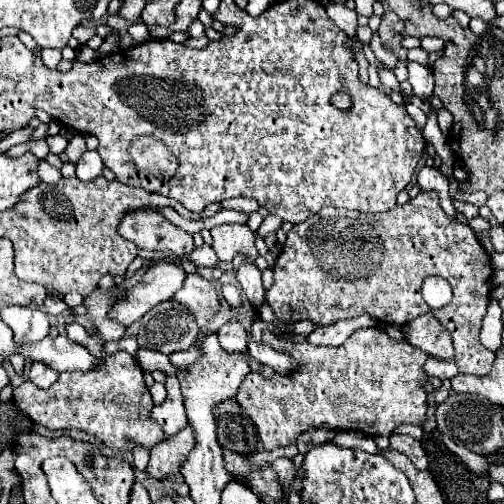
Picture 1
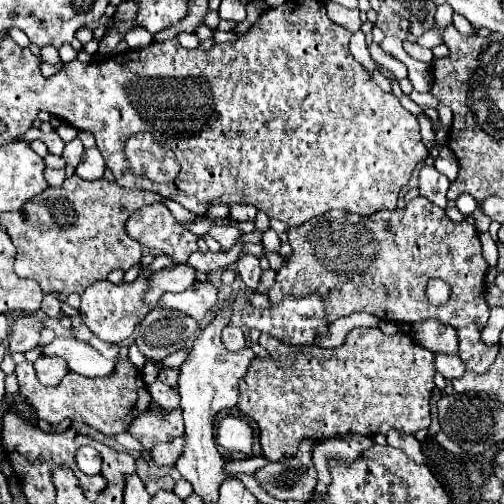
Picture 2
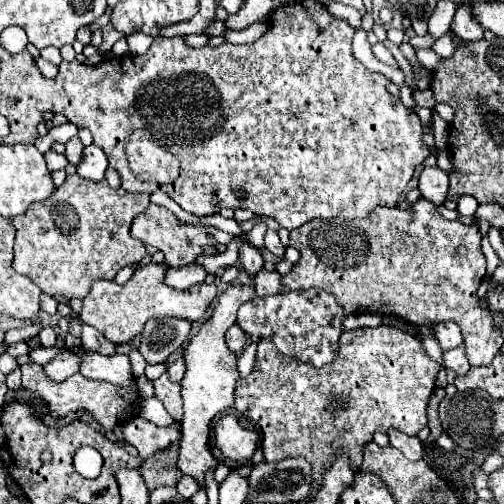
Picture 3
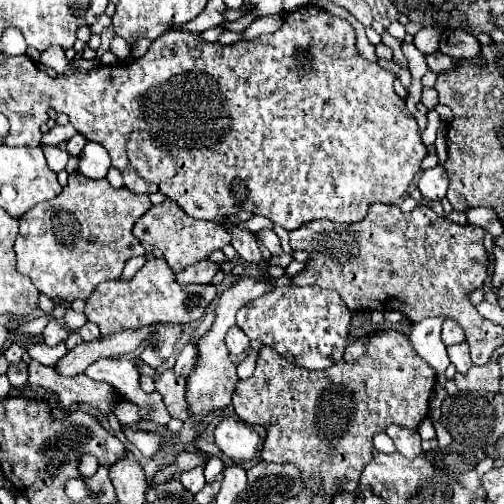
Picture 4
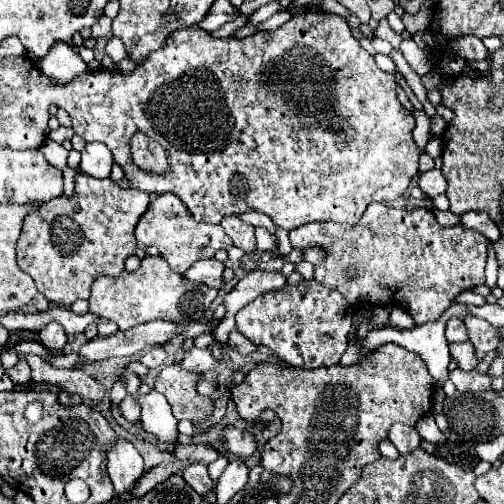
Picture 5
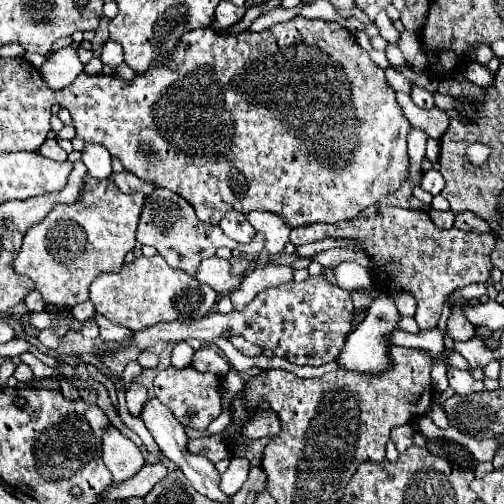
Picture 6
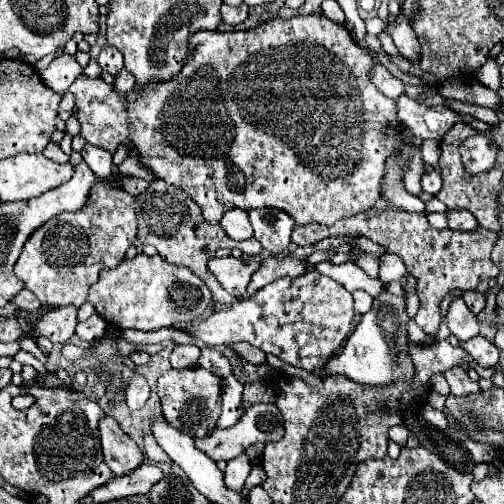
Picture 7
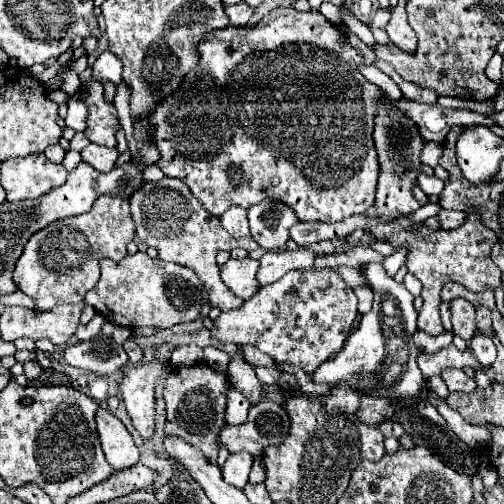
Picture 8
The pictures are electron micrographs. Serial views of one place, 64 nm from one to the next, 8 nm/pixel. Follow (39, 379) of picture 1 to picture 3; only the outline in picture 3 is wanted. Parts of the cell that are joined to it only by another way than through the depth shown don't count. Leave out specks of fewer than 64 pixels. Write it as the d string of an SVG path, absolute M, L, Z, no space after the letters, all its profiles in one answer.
M60 352L42 368L44 368L46 378L50 378L54 382L62 382L68 376L72 376L74 372L78 372L78 366L80 366L80 356L76 356L74 352Z

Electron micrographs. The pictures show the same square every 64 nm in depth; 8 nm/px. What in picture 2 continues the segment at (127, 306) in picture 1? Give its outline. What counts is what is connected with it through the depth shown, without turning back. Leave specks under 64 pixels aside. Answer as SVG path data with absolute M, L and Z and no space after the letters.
M176 264L154 272L148 280L148 292L144 294L146 304L156 304L166 292L184 292L194 284L194 268L188 264Z

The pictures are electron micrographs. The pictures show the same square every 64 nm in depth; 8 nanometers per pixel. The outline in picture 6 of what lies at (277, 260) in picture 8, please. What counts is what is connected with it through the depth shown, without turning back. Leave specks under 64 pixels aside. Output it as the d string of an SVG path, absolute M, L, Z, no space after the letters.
M266 264L266 266L252 270L250 274L244 276L240 288L236 292L228 294L234 310L244 308L264 288L272 288L272 286L280 286L284 282L290 282L292 274L294 272L290 266L274 266L274 264Z

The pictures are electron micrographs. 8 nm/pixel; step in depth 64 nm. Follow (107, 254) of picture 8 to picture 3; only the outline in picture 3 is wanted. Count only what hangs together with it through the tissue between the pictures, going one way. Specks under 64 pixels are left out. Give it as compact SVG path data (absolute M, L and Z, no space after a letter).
M78 174L66 176L66 182L48 200L32 204L24 216L8 218L16 230L14 270L34 280L48 296L84 298L92 282L112 280L120 268L138 264L146 256L144 244L130 236L130 224L148 206L148 194L116 190L106 180L90 182Z

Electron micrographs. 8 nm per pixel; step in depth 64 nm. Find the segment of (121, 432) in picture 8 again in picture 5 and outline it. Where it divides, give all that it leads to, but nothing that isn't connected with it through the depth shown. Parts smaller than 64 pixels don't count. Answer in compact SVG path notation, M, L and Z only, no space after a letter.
M118 438L112 452L108 452L108 474L118 498L132 500L132 488L144 474L144 462L138 450L124 438Z

